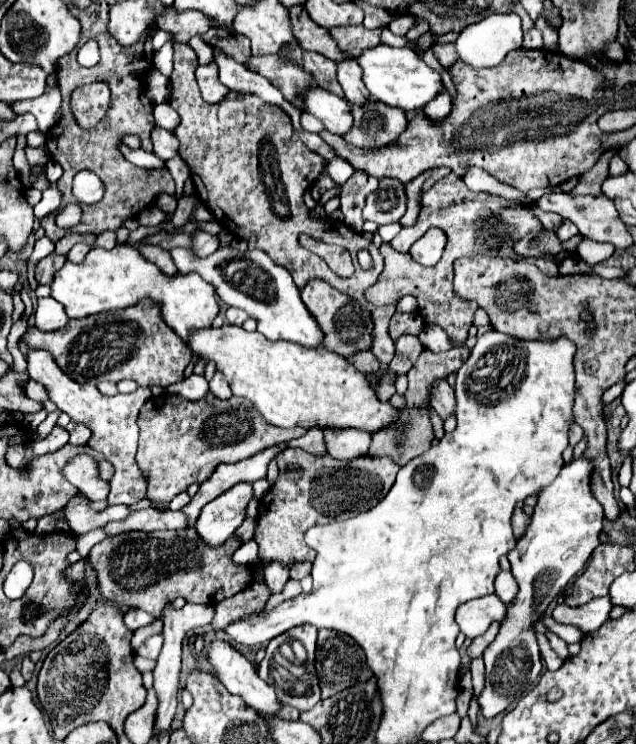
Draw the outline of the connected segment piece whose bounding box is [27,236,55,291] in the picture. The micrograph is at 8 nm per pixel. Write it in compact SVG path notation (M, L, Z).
M46 236L35 242L34 250L27 264L27 281L32 291L35 291L38 287L38 283L34 277L36 263L52 253L54 249L55 243Z

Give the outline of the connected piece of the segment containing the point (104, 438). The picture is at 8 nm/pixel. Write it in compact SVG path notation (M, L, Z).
M30 349L26 353L26 361L28 361L28 375L30 379L42 383L48 391L48 399L52 403L56 403L56 407L64 413L68 413L72 417L72 421L76 423L84 423L90 431L92 437L88 441L88 445L102 453L106 461L112 463L114 467L114 477L108 481L110 483L110 495L108 495L108 505L116 505L116 503L124 503L124 505L134 505L138 501L144 499L146 495L146 481L142 471L138 469L134 455L136 455L136 447L138 447L138 425L136 425L136 417L140 407L152 397L152 391L148 387L140 387L134 393L128 395L114 395L114 397L104 397L100 395L100 391L94 385L80 385L76 381L72 381L54 361L54 357L44 351L44 349Z

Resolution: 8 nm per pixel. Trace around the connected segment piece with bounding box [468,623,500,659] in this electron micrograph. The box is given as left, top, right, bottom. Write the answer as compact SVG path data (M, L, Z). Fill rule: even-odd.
M492 623L484 635L480 635L480 637L472 639L472 643L470 643L470 647L468 647L468 657L470 657L470 659L482 657L484 649L486 649L494 639L496 639L498 629L500 629L500 625L498 625L498 623Z

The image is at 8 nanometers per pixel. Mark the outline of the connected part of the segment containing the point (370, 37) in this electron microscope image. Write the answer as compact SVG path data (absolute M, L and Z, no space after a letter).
M364 25L328 29L328 33L340 45L340 49L344 49L344 53L350 53L352 57L358 57L362 49L374 47L380 43L380 29L370 31Z

